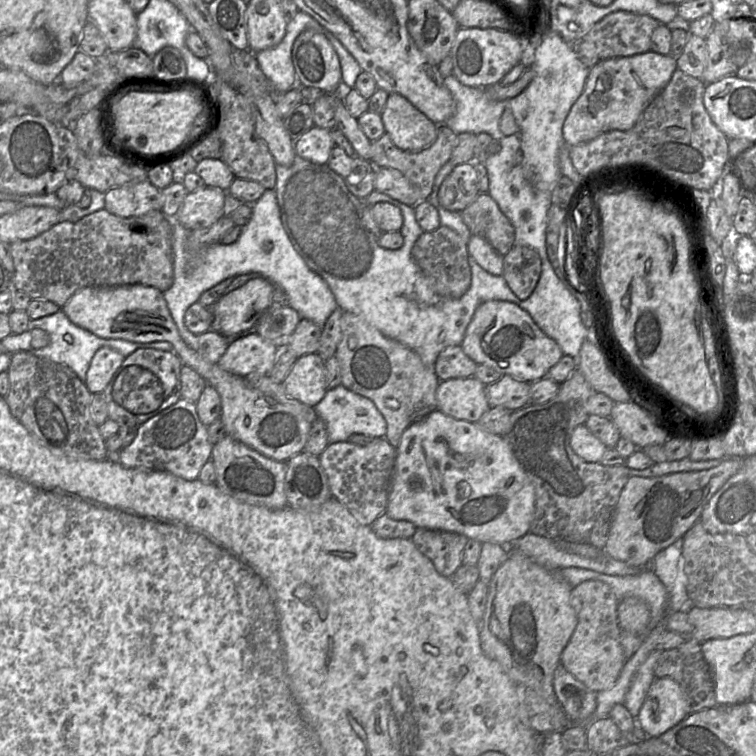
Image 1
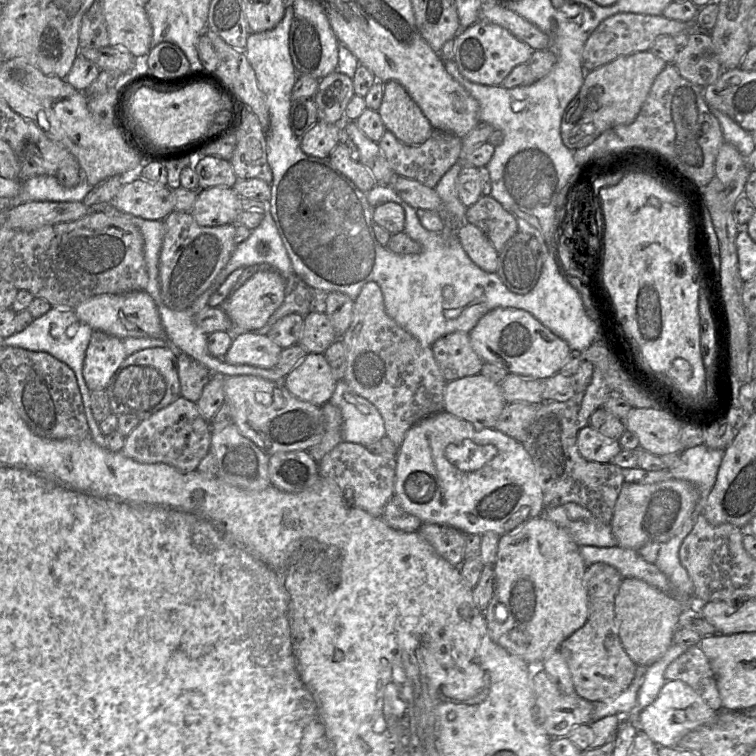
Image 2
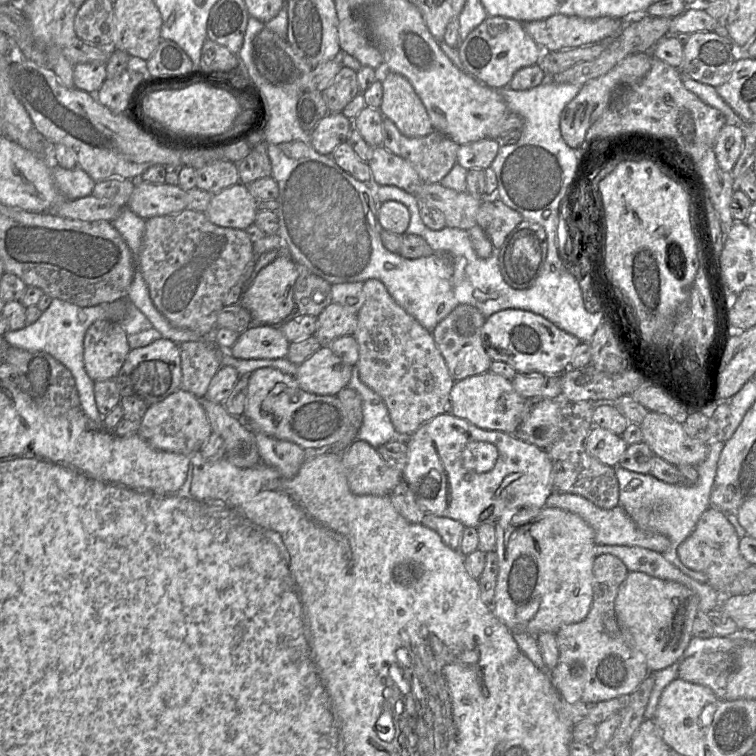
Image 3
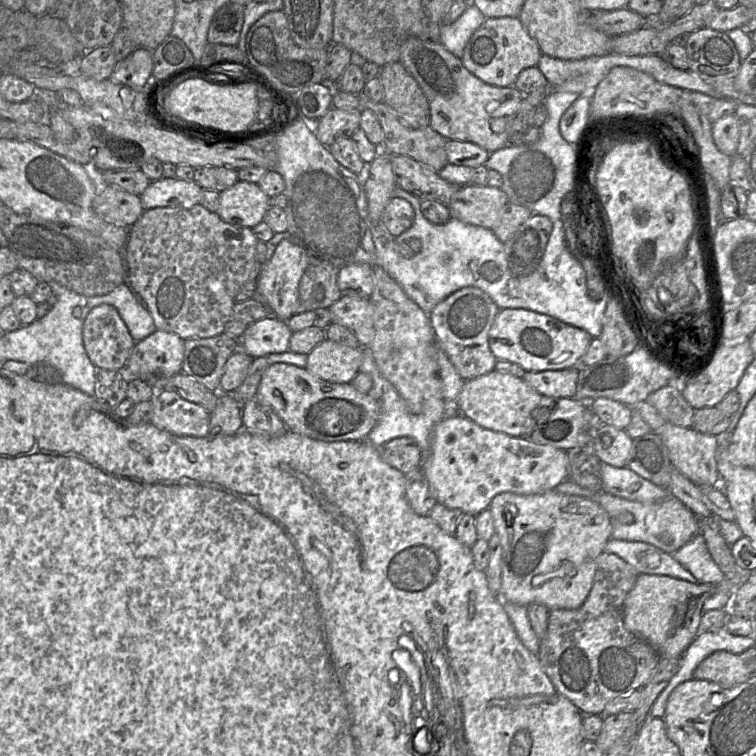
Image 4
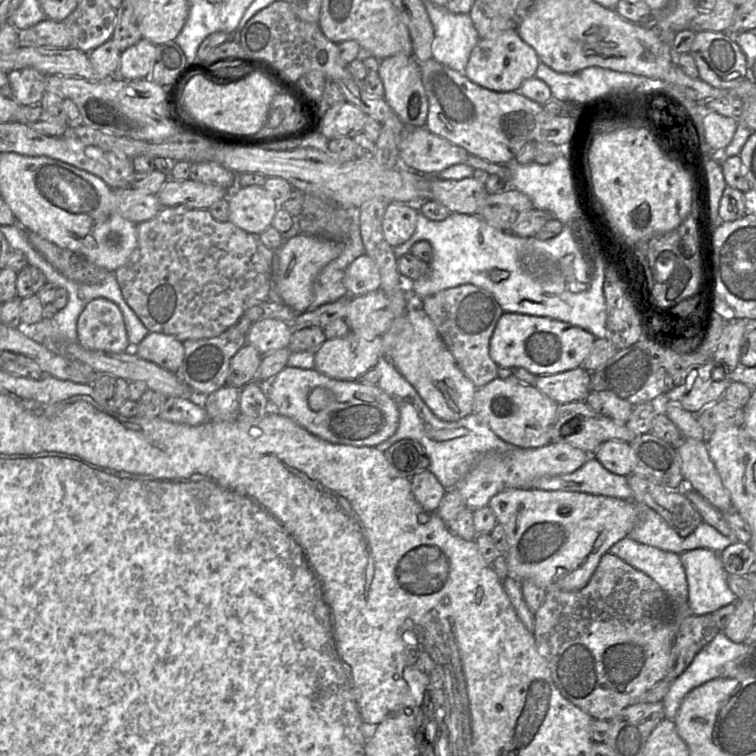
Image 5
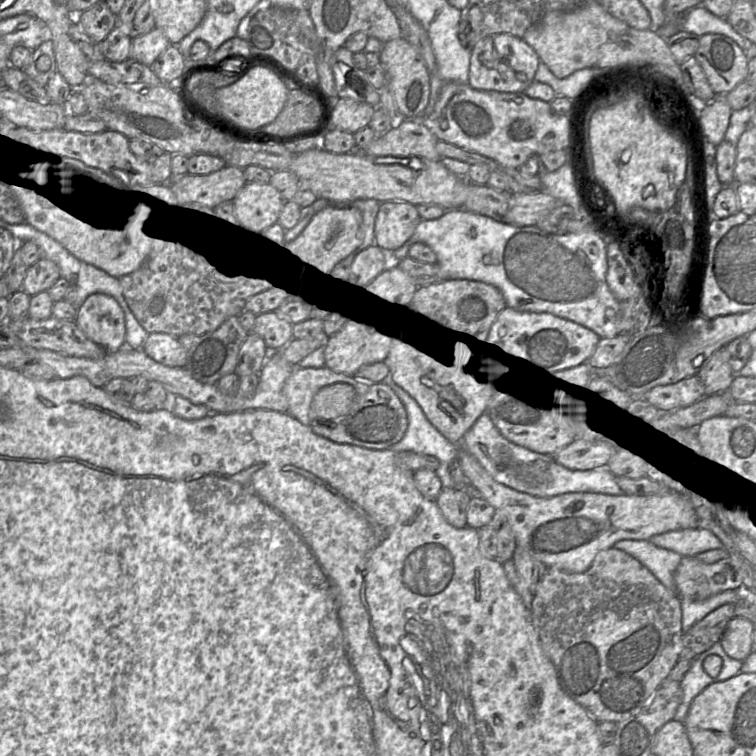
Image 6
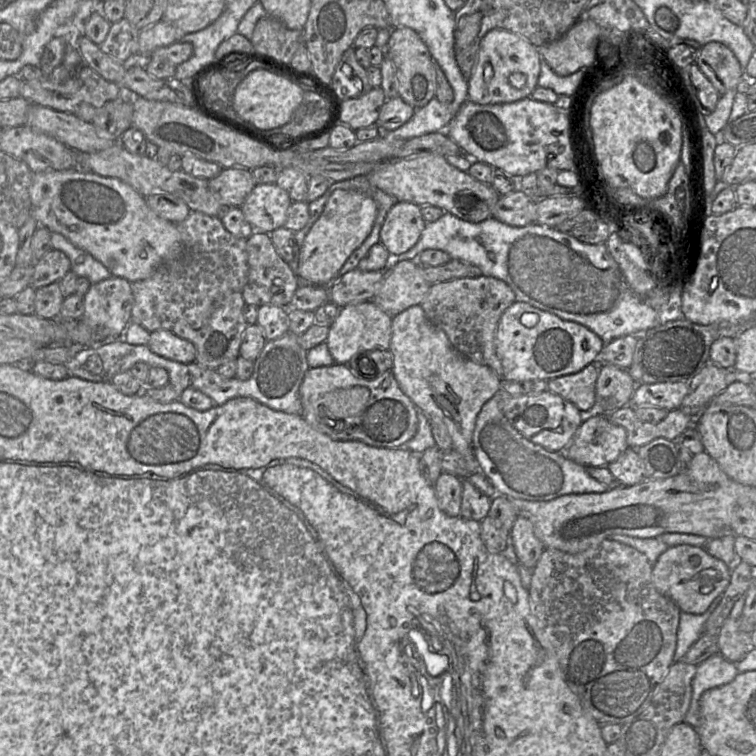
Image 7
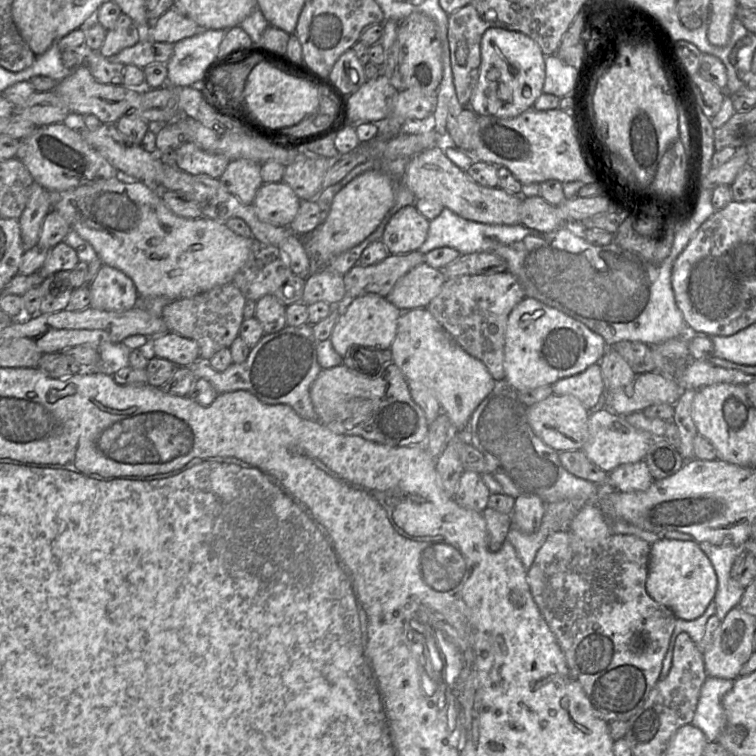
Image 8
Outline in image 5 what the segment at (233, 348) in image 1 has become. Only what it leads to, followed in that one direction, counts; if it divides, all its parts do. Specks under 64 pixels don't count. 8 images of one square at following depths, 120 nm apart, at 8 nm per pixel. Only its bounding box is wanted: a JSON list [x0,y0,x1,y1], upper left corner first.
[246,319,293,355]

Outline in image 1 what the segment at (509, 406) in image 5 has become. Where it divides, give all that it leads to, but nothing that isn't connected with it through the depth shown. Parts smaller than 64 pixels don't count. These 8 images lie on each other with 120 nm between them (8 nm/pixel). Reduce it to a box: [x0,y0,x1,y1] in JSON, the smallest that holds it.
[437,376,490,422]

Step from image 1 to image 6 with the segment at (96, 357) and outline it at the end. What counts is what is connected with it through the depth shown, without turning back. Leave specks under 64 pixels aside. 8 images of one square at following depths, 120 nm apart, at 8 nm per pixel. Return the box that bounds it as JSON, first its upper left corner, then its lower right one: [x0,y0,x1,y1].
[74,293,125,352]

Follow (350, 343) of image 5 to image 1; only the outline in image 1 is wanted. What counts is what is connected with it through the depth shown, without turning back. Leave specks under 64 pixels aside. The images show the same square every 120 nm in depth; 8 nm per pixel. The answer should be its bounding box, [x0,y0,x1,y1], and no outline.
[282,353,327,408]

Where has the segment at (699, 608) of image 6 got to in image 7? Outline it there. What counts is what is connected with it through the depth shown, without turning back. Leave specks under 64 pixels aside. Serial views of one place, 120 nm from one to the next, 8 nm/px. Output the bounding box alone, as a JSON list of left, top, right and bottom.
[674,594,722,662]

